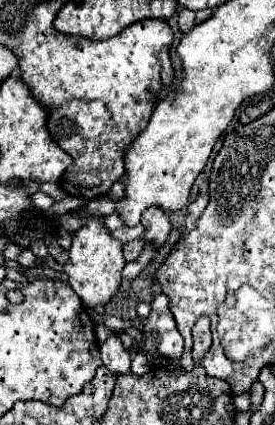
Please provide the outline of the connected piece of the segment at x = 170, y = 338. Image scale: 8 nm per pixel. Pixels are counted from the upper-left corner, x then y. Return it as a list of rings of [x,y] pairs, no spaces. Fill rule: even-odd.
[[[157,294],[151,302],[151,314],[143,324],[143,348],[169,358],[179,358],[183,352],[183,338],[175,326],[175,318],[169,310],[169,298]]]

